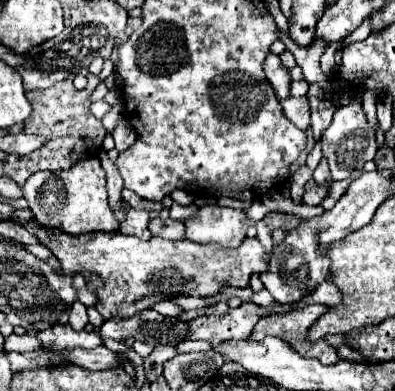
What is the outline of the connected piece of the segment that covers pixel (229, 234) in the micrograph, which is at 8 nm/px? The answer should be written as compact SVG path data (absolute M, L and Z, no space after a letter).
M208 204L198 210L198 216L186 220L186 238L200 244L220 244L236 248L246 238L246 212Z

